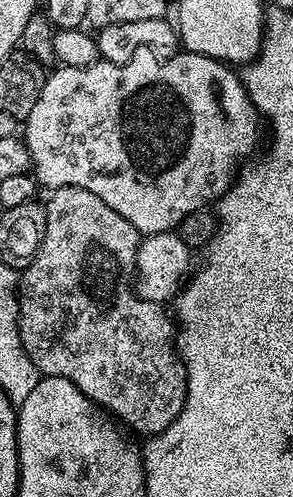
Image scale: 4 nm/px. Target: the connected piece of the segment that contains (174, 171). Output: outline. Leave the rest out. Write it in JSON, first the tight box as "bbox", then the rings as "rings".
{"bbox":[23,47,259,236],"rings":[[[139,47],[135,57],[131,57],[131,61],[126,63],[98,61],[89,67],[58,66],[56,69],[50,70],[44,76],[44,83],[34,101],[34,108],[23,120],[23,138],[25,147],[29,150],[31,174],[42,188],[78,187],[87,189],[91,193],[95,193],[95,197],[99,197],[99,201],[111,205],[111,209],[115,209],[115,213],[119,213],[119,217],[127,217],[127,221],[131,221],[131,225],[135,225],[135,229],[141,232],[142,236],[146,236],[177,229],[189,213],[208,208],[211,201],[220,199],[229,190],[231,176],[239,167],[237,159],[243,158],[244,155],[252,156],[254,154],[252,151],[257,147],[257,122],[259,122],[257,108],[250,101],[238,72],[232,66],[222,63],[220,59],[203,57],[199,53],[184,49],[178,50],[177,54],[172,55],[169,59],[161,59],[155,53]]]}

